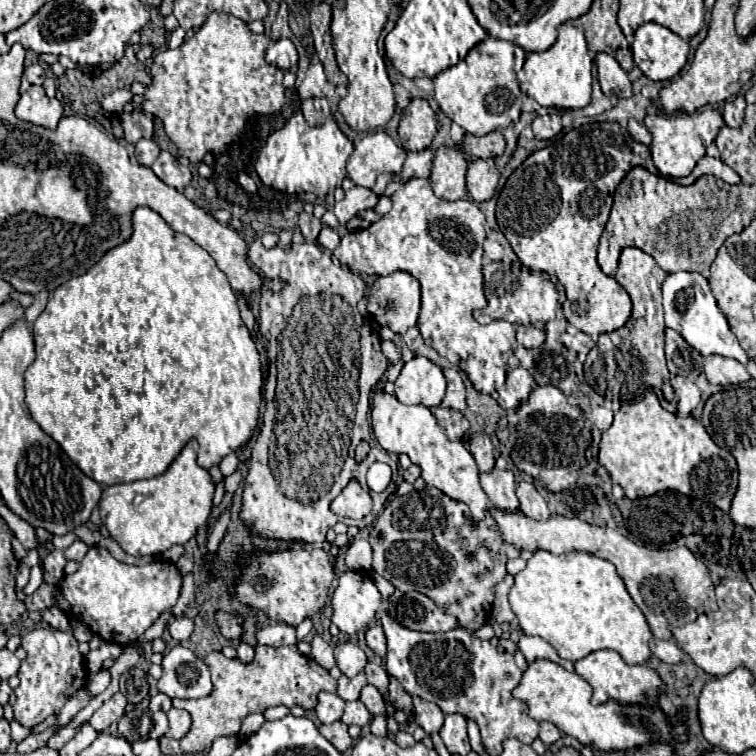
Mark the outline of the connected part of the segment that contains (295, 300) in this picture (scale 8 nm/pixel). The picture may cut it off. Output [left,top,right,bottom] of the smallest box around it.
[241,239,397,543]

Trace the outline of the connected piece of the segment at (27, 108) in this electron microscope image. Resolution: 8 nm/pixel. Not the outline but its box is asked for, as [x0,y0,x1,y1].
[15,85,63,131]

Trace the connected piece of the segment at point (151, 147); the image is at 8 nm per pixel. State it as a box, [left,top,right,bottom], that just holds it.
[135,139,161,167]

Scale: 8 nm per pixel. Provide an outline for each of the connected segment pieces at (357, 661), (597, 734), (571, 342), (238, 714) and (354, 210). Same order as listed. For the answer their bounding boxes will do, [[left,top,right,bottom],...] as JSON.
[[335,643,367,677],[513,659,687,751],[560,332,595,363],[173,645,337,755],[333,187,377,225]]

